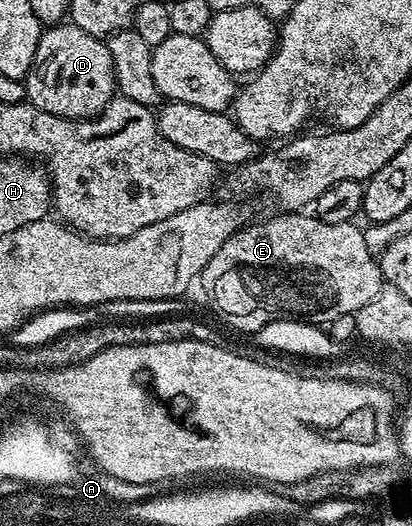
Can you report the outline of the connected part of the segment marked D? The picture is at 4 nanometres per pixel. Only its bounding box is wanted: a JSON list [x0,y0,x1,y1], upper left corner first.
[23,23,117,117]

